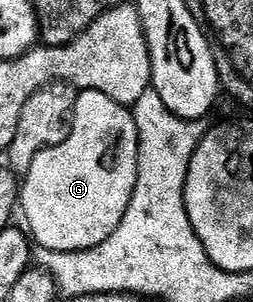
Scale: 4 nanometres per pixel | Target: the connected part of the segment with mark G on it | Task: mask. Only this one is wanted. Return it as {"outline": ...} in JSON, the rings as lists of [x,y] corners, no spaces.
{"outline":[[[81,91],[68,140],[40,152],[21,183],[20,210],[26,213],[31,239],[43,250],[60,252],[87,250],[108,240],[128,212],[137,171],[138,133],[133,113],[104,92]]]}

